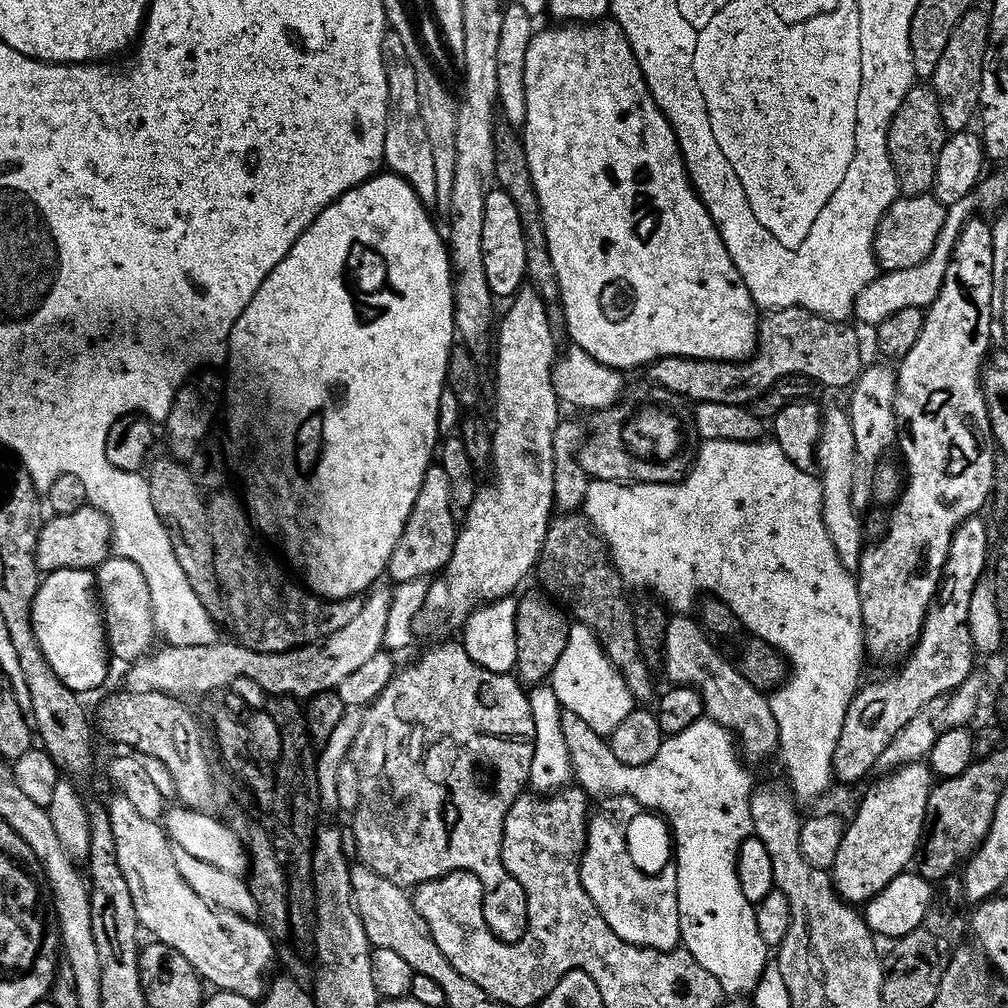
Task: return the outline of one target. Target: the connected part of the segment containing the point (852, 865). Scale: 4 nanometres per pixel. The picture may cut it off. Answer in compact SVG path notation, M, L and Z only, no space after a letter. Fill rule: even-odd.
M915 762L893 768L887 774L881 775L877 784L868 788L860 797L856 817L845 827L841 836L841 844L834 854L830 867L832 884L840 899L853 905L864 906L883 890L896 875L905 871L915 861L916 850L920 846L920 836L924 833L924 815L926 802L930 798L930 790L934 783L934 773L927 763Z

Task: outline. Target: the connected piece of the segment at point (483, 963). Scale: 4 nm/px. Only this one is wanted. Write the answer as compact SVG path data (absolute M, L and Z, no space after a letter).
M468 869L426 881L418 885L412 897L418 914L428 924L430 936L452 966L498 1001L508 1004L510 968L506 964L506 952L524 952L524 944L521 940L515 944L501 941L488 928L483 916L484 890L479 875Z

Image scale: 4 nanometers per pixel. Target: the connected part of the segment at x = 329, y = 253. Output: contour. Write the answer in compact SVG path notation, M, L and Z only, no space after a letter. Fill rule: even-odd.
M393 172L377 173L370 179L364 181L364 183L359 184L358 187L352 188L348 192L343 192L333 204L326 205L322 210L322 214L318 214L318 218L314 218L314 222L310 226L306 226L306 230L302 230L302 234L294 242L294 246L290 246L290 250L282 258L282 262L278 262L278 266L274 266L274 270L270 270L270 274L266 274L262 286L258 286L258 290L254 290L254 298L250 298L246 310L242 310L242 314L238 314L238 322L234 322L234 326L228 335L228 354L226 357L226 365L228 364L228 380L226 376L228 436L236 443L236 448L240 451L240 460L244 463L245 497L243 496L243 499L246 501L246 511L257 533L265 532L268 536L280 535L280 548L284 551L285 558L304 575L305 581L303 580L303 583L305 585L308 583L309 586L313 588L309 589L311 589L315 595L330 600L347 600L349 598L359 597L359 592L365 591L364 593L367 593L369 589L381 579L379 576L381 575L383 577L385 575L388 559L391 558L392 551L396 549L398 538L406 526L406 518L414 506L414 498L418 498L418 490L422 486L422 478L426 474L428 465L433 463L434 456L432 456L432 451L434 451L435 448L437 451L438 448L439 404L446 396L448 356L452 353L454 347L452 338L454 340L457 331L454 318L453 268L449 256L449 247L443 235L441 238L439 230L432 225L432 220L428 216L428 212L425 208L427 207L423 200L420 199L420 196L417 195L415 187L409 181L402 179L402 177L397 176L397 174Z

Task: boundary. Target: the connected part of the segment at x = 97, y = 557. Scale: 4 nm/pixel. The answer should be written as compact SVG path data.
M85 506L70 514L53 515L52 520L45 519L36 535L36 566L41 573L57 572L63 568L87 568L96 570L110 556L112 546L111 522L98 509Z

